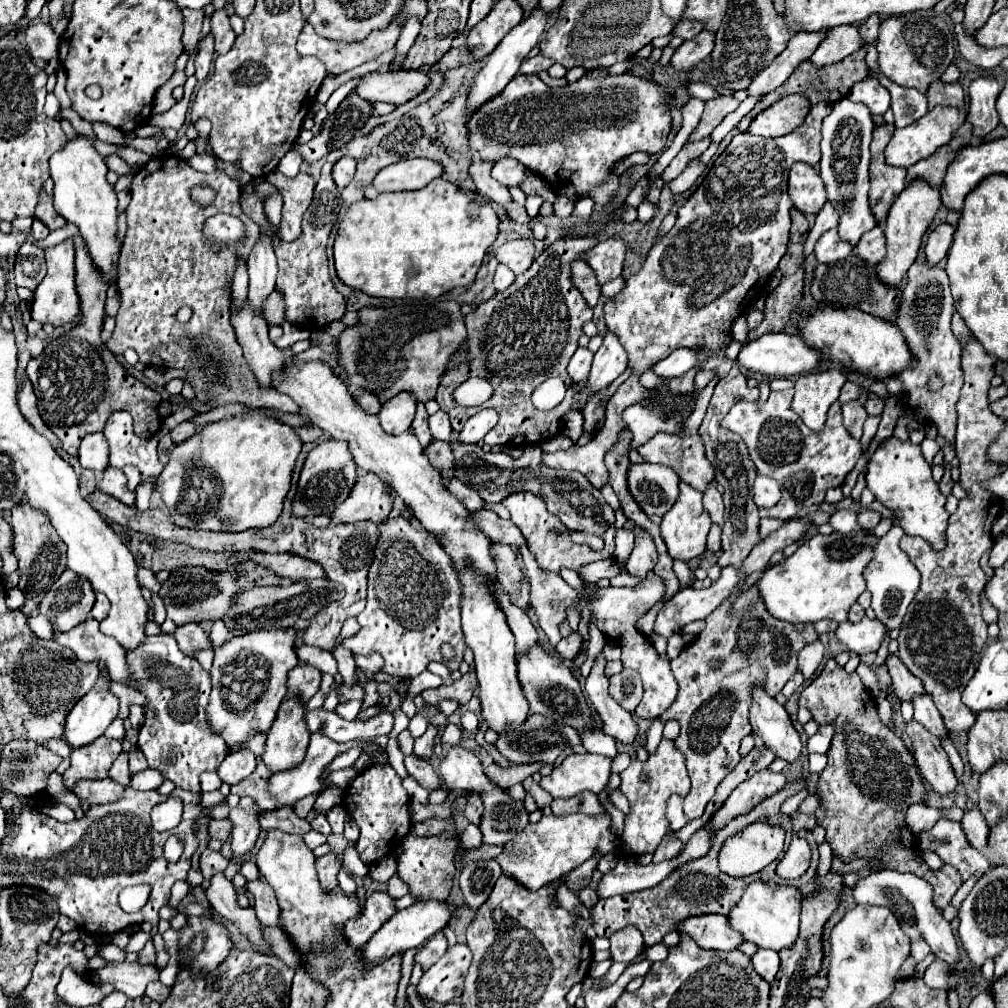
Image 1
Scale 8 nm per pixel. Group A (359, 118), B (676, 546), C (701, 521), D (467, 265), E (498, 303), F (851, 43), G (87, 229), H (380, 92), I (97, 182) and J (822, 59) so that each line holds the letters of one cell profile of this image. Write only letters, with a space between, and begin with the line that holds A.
A
B C
D
E
F J
G I
H

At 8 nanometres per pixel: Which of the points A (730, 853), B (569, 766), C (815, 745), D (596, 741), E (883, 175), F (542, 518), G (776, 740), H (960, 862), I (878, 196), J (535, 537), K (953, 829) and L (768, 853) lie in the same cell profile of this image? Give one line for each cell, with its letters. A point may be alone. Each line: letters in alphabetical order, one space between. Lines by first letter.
A L
B
C
D
E I
F J
G
H K

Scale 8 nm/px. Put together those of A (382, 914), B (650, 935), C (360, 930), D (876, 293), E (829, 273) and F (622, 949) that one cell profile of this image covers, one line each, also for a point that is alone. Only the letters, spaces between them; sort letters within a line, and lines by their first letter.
A C
B
D E
F

